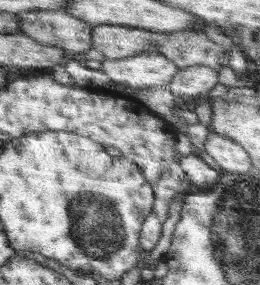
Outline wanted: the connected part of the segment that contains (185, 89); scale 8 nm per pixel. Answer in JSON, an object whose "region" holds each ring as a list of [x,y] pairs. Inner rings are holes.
{"region":[[[207,66],[179,68],[168,87],[174,96],[202,100],[218,83],[218,72]]]}

